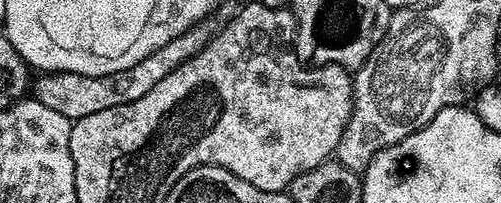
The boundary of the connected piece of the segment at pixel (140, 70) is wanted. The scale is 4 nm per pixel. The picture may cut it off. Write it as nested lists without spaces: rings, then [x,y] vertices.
[[[205,19],[185,29],[182,35],[171,37],[166,47],[158,47],[158,51],[147,53],[146,59],[138,59],[134,67],[114,69],[110,75],[95,77],[94,75],[82,75],[78,71],[48,71],[43,74],[40,82],[35,82],[38,100],[46,103],[46,107],[54,107],[62,115],[66,115],[69,121],[77,121],[86,115],[94,115],[94,111],[107,111],[110,107],[122,107],[122,103],[134,103],[134,99],[142,99],[146,91],[153,89],[157,83],[162,83],[170,71],[182,67],[194,55],[211,44],[218,33],[217,27],[212,26],[211,20]]]

